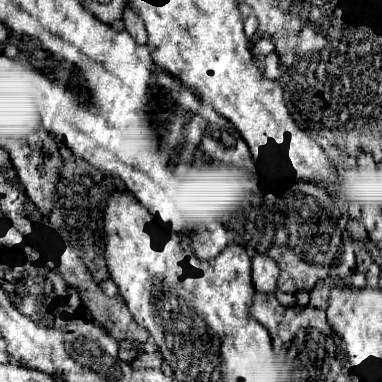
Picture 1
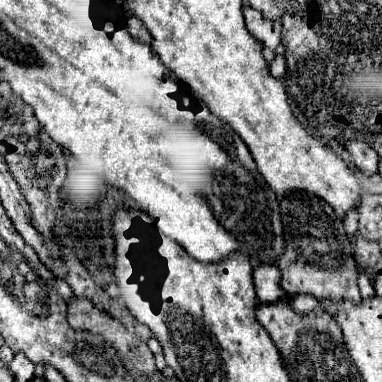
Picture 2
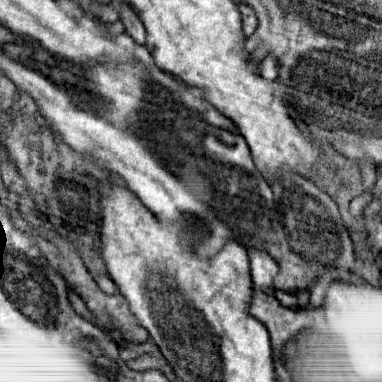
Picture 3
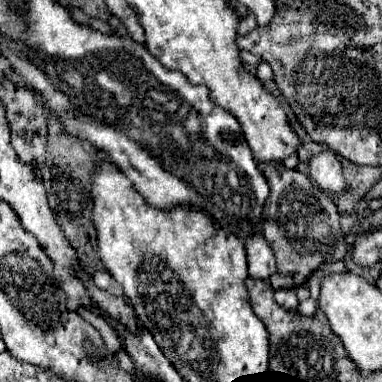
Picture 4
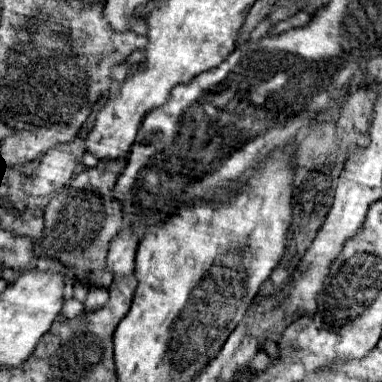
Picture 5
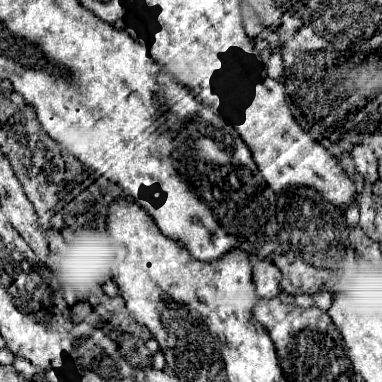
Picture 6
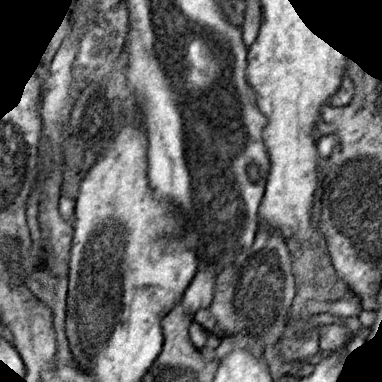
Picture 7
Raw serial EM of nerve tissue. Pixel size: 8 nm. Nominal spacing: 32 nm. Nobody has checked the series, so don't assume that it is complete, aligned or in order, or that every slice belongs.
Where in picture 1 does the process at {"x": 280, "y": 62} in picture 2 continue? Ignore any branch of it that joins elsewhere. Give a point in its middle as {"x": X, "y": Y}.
{"x": 272, "y": 71}

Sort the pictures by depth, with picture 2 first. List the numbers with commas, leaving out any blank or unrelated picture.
2, 6, 1, 3, 7, 4, 5

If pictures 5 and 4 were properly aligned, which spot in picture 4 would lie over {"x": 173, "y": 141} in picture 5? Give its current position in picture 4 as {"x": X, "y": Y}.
{"x": 208, "y": 141}

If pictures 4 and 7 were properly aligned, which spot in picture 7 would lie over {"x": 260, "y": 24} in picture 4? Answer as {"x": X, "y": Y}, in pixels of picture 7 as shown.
{"x": 350, "y": 105}

